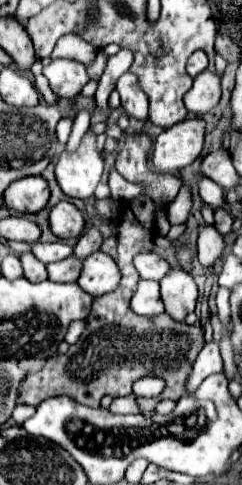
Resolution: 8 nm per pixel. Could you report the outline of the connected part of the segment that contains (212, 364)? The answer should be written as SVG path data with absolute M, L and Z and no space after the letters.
M212 341L208 345L202 347L202 351L198 353L198 359L192 367L192 373L190 377L186 379L186 395L192 395L200 383L212 375L212 373L220 373L222 371L222 357L220 357L220 349L218 349L218 343Z

